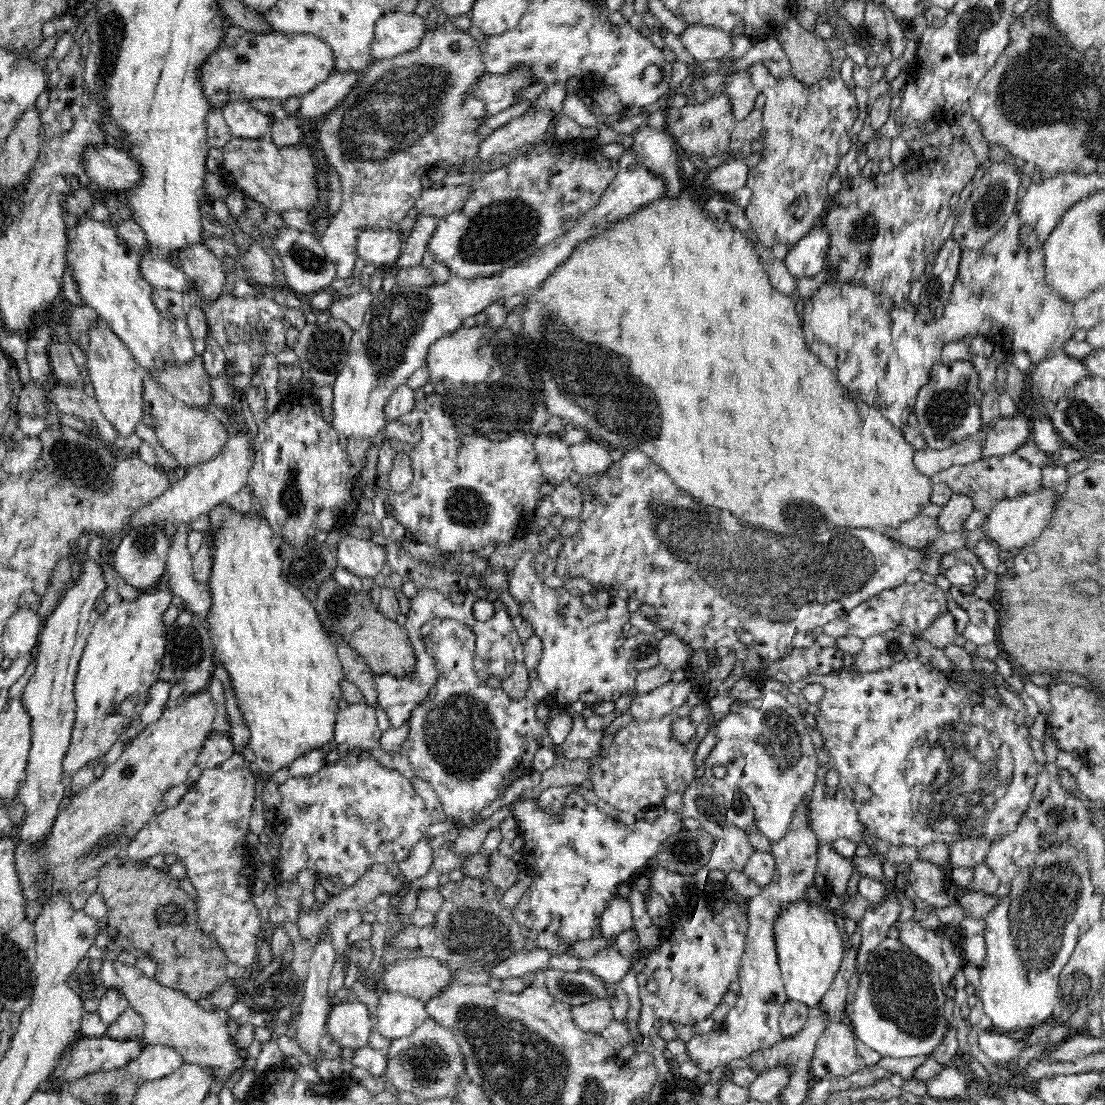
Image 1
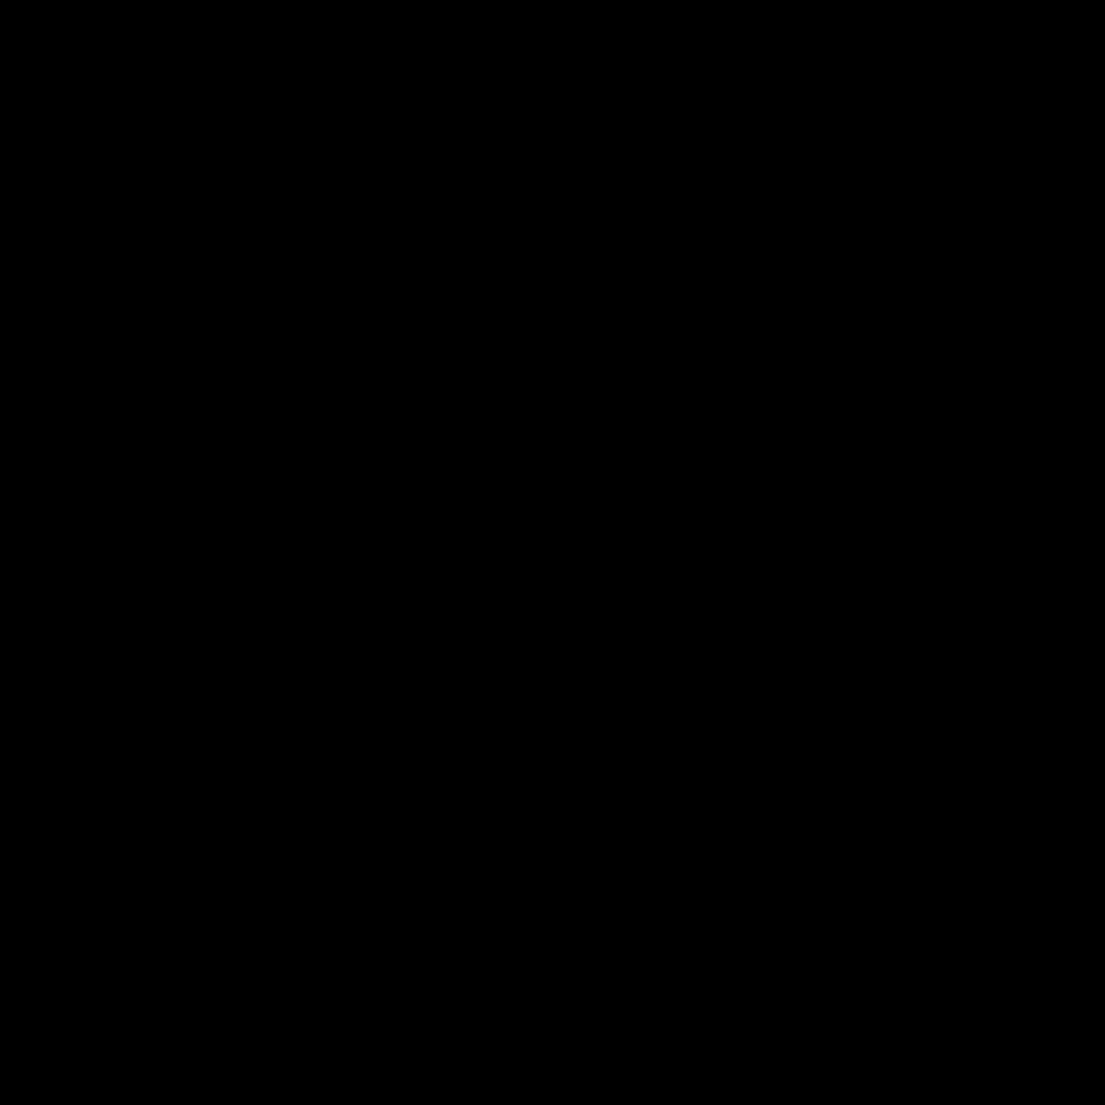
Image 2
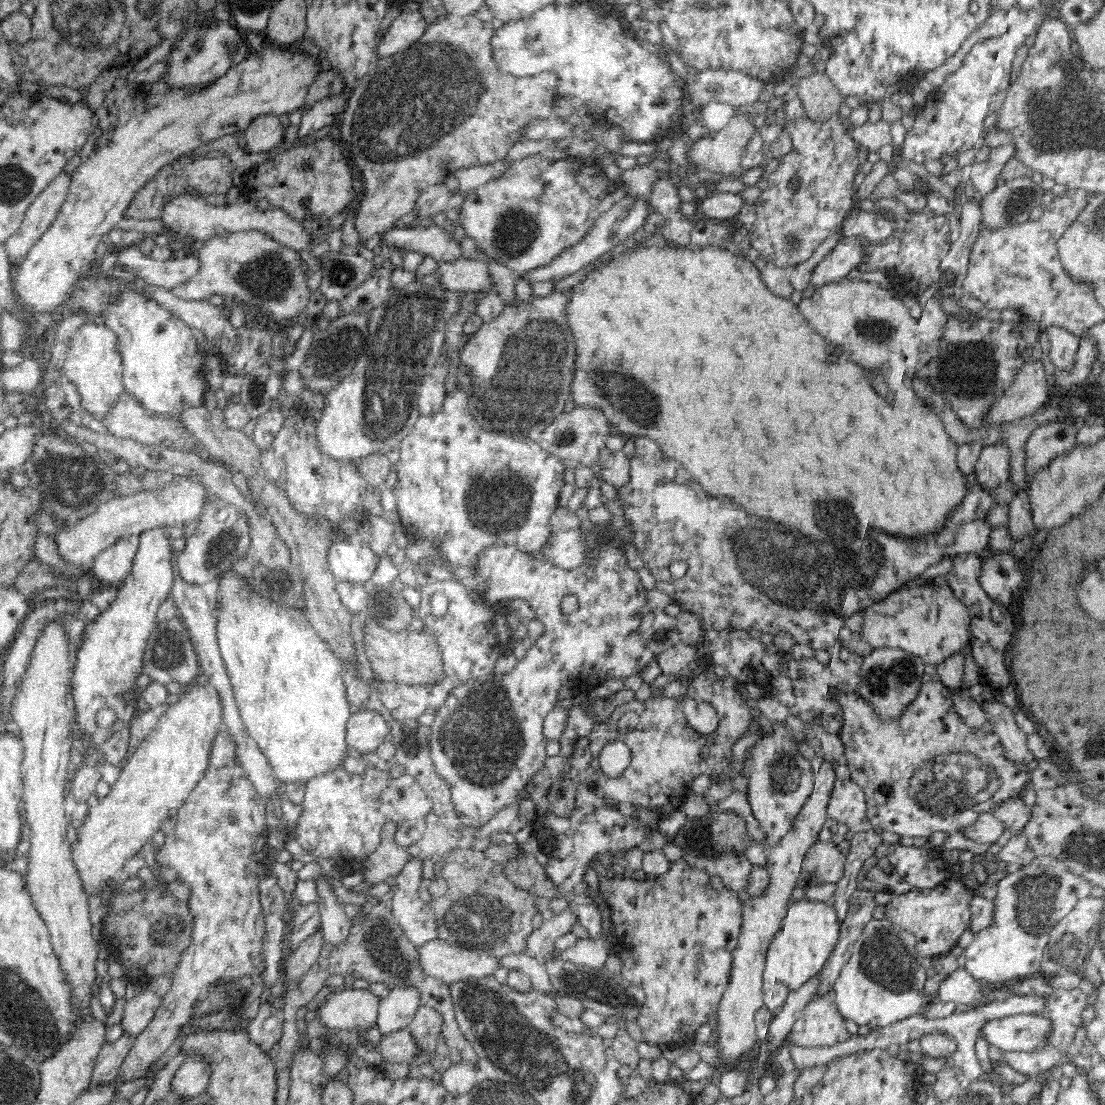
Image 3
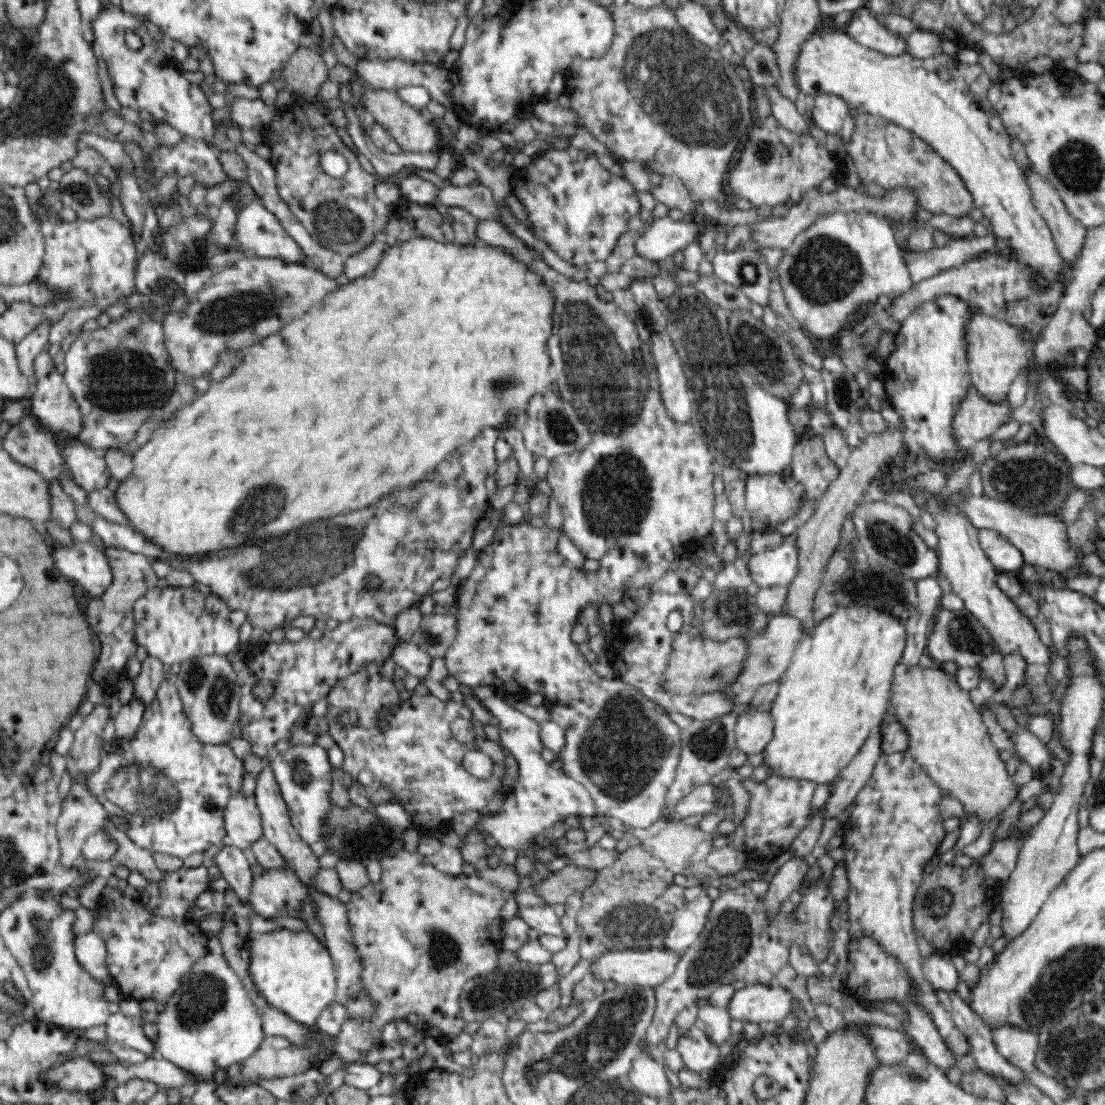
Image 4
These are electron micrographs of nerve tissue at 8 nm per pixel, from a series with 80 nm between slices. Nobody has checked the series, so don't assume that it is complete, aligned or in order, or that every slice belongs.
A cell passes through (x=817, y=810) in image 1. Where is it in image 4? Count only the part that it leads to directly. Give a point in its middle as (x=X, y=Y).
(x=241, y=820)

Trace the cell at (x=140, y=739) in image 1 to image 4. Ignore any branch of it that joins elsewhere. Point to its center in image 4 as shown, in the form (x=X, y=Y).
(x=944, y=733)

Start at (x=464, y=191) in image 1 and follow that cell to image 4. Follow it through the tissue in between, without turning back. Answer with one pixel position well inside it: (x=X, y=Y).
(x=669, y=192)

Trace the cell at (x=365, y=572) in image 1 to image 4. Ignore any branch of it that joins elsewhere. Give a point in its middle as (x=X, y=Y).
(x=779, y=566)

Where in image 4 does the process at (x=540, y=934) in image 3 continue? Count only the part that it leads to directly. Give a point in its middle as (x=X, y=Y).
(x=542, y=919)

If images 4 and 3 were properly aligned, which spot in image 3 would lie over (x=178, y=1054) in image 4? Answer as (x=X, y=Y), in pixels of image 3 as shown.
(x=905, y=1011)

